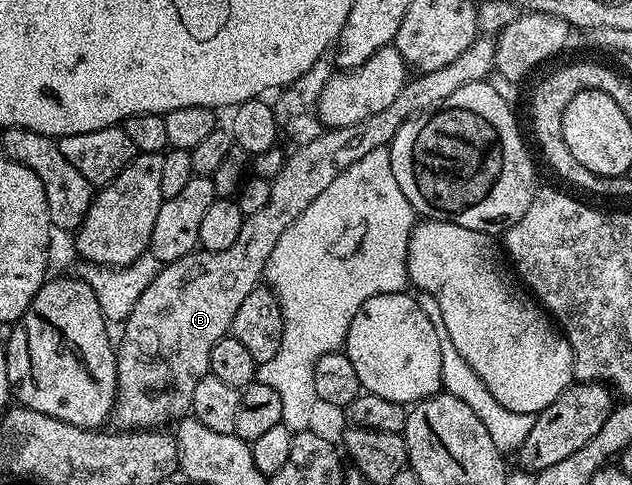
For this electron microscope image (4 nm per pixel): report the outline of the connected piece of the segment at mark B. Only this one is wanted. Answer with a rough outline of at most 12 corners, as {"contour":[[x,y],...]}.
{"contour":[[491,38],[381,114],[298,145],[229,250],[190,252],[122,321],[113,420],[191,411],[281,234],[365,154],[496,71]]}

